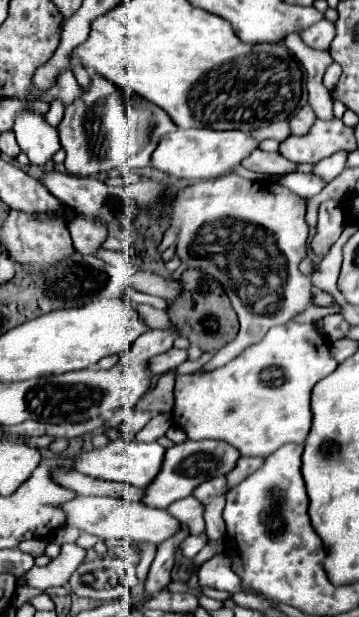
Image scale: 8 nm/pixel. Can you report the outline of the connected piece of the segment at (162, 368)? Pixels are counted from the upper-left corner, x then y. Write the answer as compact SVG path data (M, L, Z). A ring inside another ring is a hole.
M172 348L172 350L164 352L164 354L156 354L154 358L150 358L148 372L150 374L164 374L164 372L170 372L176 366L180 366L184 360L186 360L186 350Z

